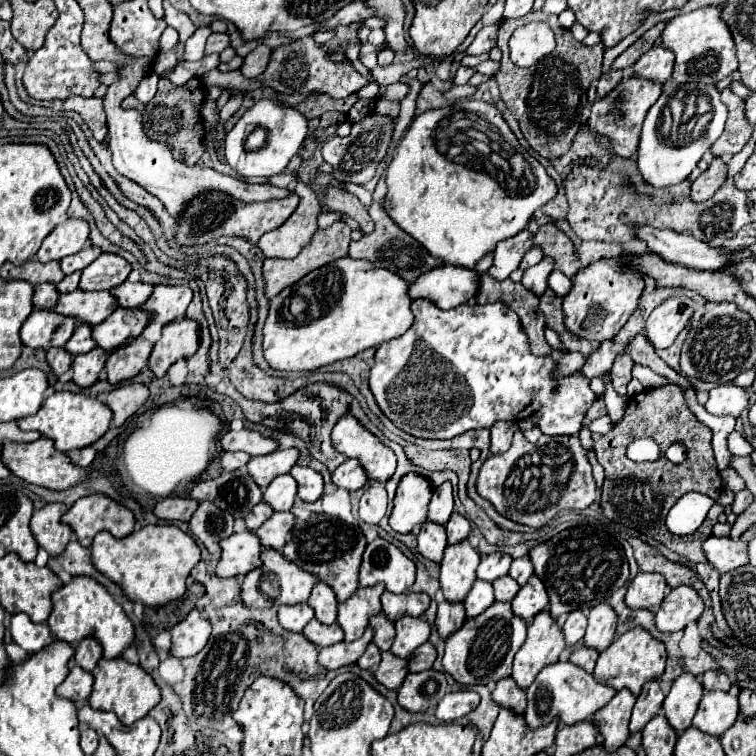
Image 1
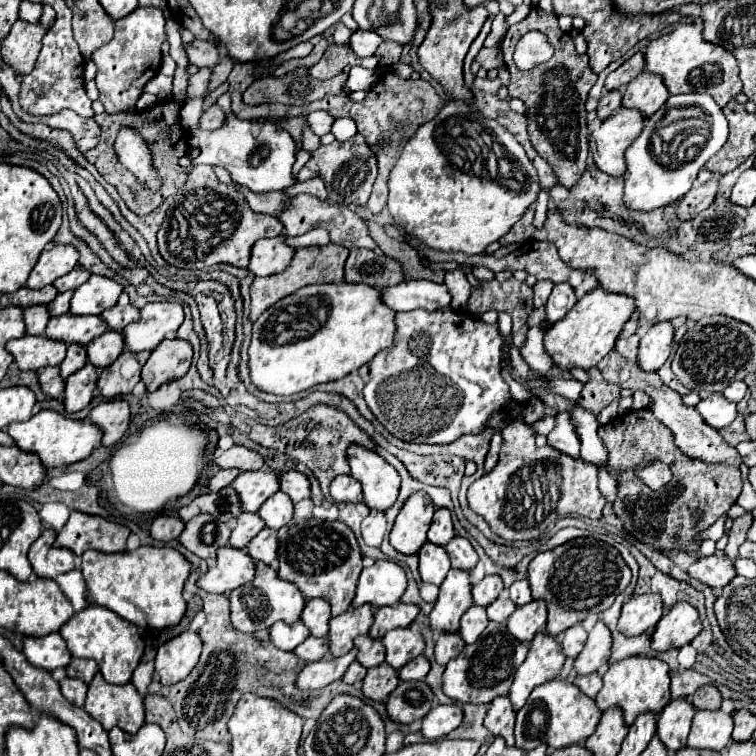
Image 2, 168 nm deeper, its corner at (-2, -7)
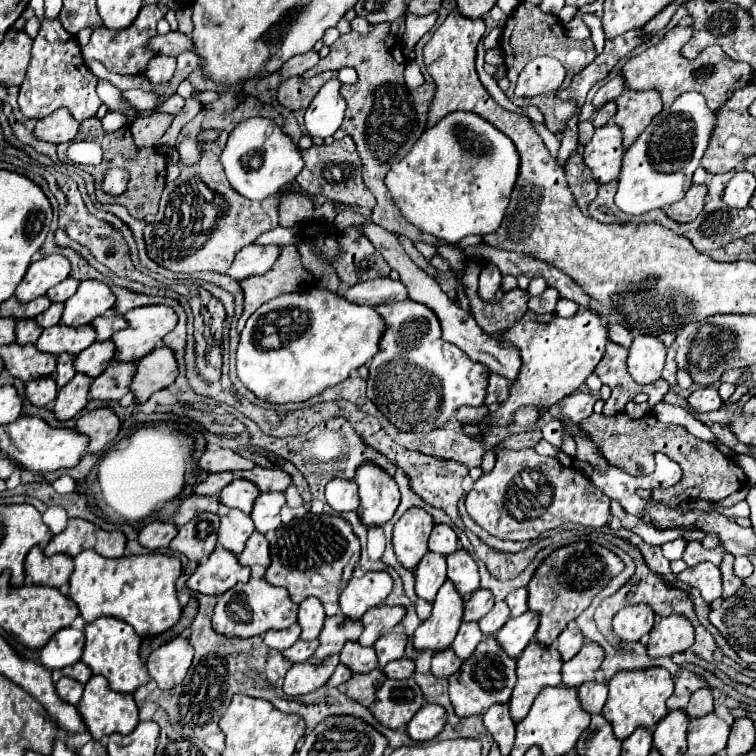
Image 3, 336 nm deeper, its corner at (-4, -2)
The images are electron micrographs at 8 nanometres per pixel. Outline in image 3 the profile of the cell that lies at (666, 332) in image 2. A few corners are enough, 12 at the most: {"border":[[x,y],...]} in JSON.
{"border":[[648,334],[634,338],[628,372],[638,384],[660,378],[666,346]]}

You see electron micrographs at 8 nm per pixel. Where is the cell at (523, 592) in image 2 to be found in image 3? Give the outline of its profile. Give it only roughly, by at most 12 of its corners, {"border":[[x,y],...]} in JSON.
{"border":[[518,588],[506,596],[512,616],[528,610],[528,592]]}

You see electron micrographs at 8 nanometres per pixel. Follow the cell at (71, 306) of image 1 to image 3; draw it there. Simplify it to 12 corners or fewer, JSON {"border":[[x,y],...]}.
{"border":[[92,324],[44,328],[42,352],[78,352],[96,340]]}

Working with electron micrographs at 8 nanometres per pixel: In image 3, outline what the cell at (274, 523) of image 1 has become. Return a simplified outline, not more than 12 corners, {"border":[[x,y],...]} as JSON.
{"border":[[254,532],[242,554],[240,564],[260,564],[268,568],[270,550],[264,534]]}

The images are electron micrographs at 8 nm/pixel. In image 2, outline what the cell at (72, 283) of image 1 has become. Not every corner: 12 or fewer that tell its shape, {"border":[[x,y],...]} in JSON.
{"border":[[74,291],[58,293],[48,305],[50,317],[66,315]]}

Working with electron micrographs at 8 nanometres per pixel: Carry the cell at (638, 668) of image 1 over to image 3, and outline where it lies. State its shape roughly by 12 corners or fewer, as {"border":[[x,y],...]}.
{"border":[[666,668],[622,670],[602,716],[624,740],[654,728],[674,692]]}

